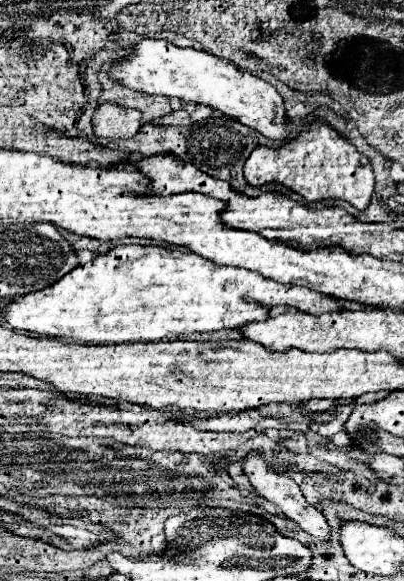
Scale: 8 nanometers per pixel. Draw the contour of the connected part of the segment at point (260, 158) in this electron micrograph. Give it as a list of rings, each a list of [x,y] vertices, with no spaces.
[[[315,118],[309,124],[309,130],[299,132],[297,138],[285,142],[281,148],[255,146],[245,162],[245,180],[251,186],[281,182],[283,186],[307,198],[309,202],[325,198],[343,198],[359,210],[369,204],[375,188],[375,176],[369,158],[321,118]]]

